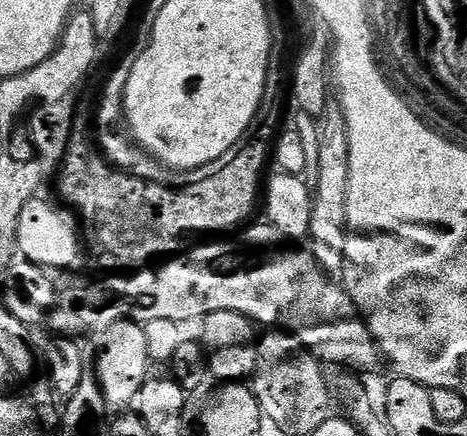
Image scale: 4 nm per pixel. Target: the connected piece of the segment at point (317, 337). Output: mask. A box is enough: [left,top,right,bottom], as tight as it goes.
[46,222,382,374]

